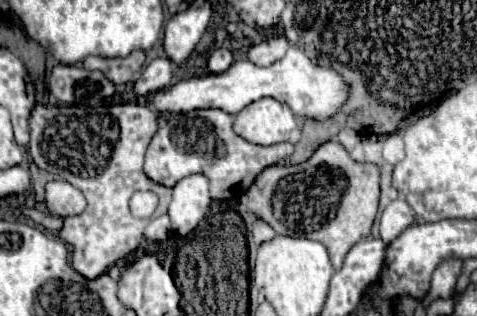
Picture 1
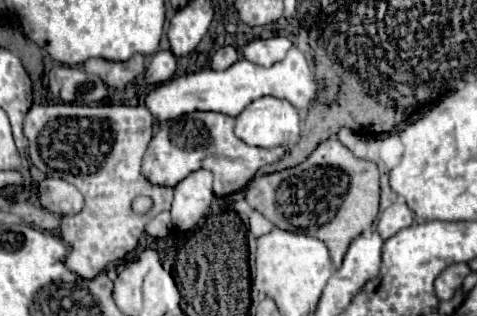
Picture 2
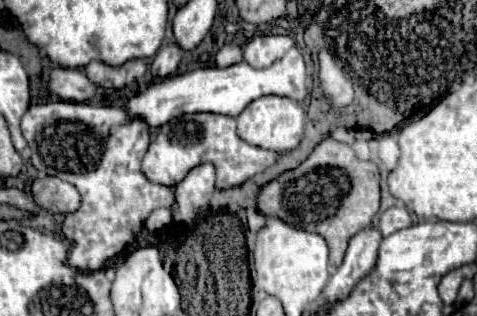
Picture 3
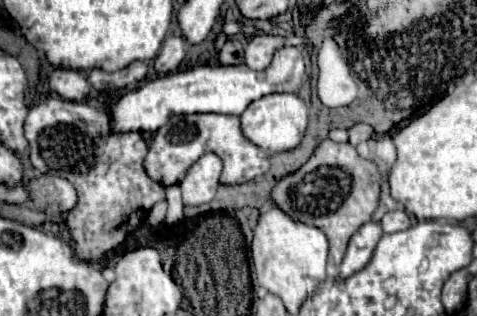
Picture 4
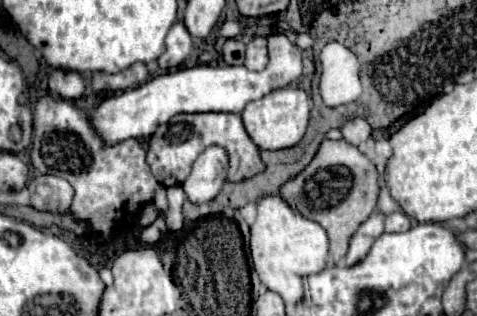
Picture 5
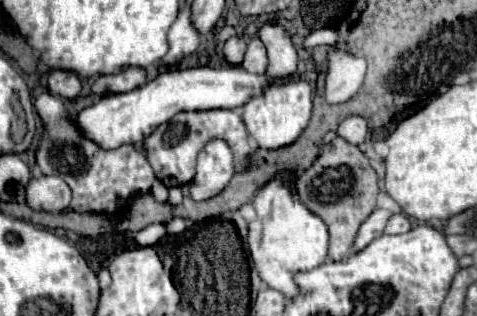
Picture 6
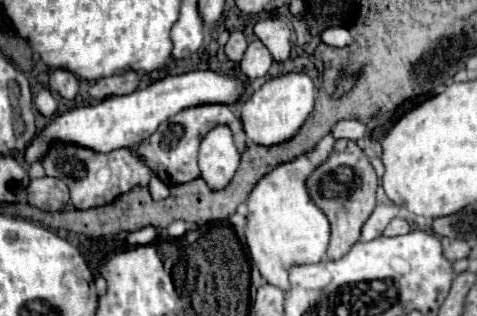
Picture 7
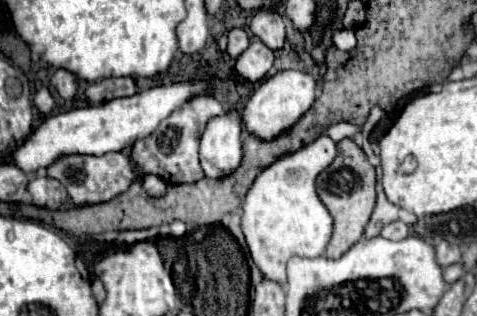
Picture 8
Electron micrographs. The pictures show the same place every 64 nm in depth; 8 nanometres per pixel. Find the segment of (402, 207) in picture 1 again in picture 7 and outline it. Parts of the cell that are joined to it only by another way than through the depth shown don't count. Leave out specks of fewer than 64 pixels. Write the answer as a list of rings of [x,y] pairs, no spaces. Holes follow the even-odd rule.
[[[394,218],[386,230],[384,230],[384,236],[402,236],[402,234],[408,234],[410,232],[410,226],[406,220],[400,220],[400,218]]]

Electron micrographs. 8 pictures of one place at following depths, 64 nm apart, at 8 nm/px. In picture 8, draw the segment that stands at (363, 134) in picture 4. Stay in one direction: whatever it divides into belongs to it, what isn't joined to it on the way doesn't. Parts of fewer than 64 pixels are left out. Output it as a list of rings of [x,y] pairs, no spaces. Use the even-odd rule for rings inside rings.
[[[336,124],[336,126],[330,126],[324,134],[332,136],[336,142],[340,142],[344,138],[352,138],[356,130],[358,130],[358,126],[352,126],[352,124]]]

